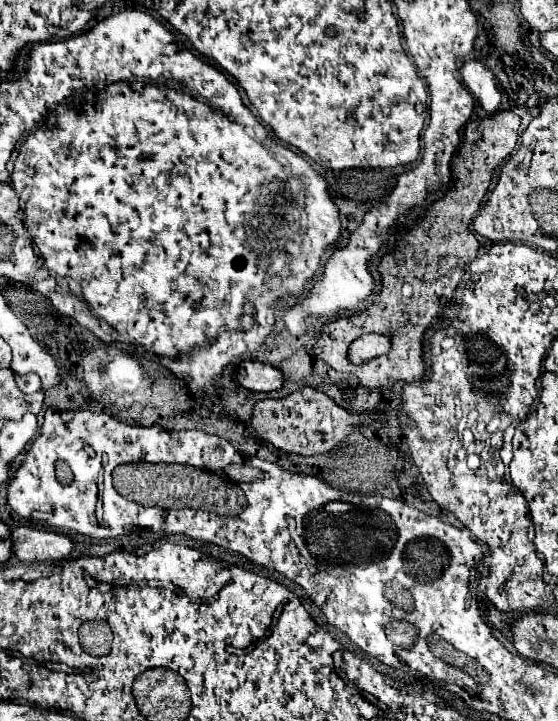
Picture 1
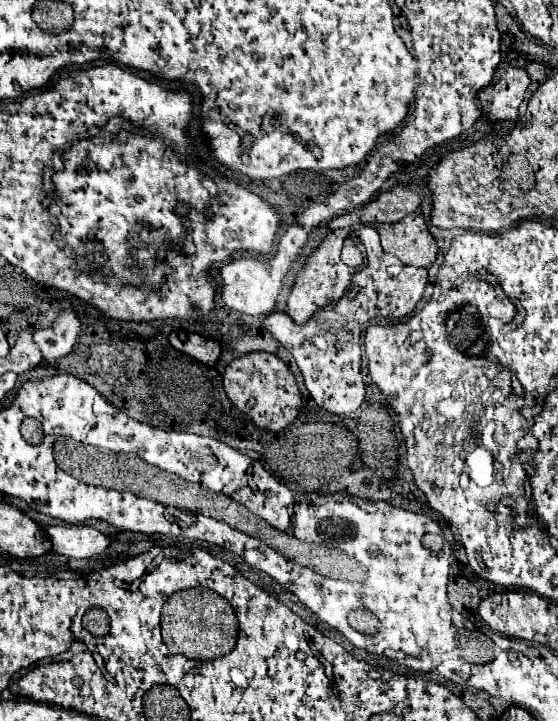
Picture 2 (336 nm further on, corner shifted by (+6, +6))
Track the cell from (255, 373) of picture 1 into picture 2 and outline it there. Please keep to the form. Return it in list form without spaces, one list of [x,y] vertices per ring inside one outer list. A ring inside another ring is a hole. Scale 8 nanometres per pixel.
[[[172,332],[168,340],[170,340],[170,344],[172,344],[176,350],[180,350],[180,352],[192,356],[192,358],[196,358],[198,362],[202,362],[202,364],[206,364],[206,366],[214,366],[214,364],[220,360],[222,346],[220,346],[216,340],[204,338],[204,336],[194,334],[194,332],[188,332],[184,340],[182,340],[176,332]]]

